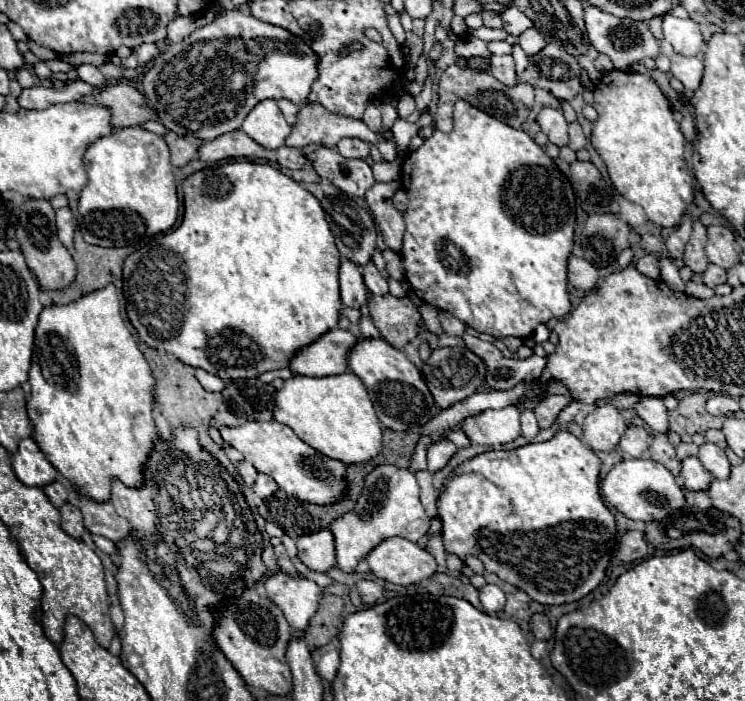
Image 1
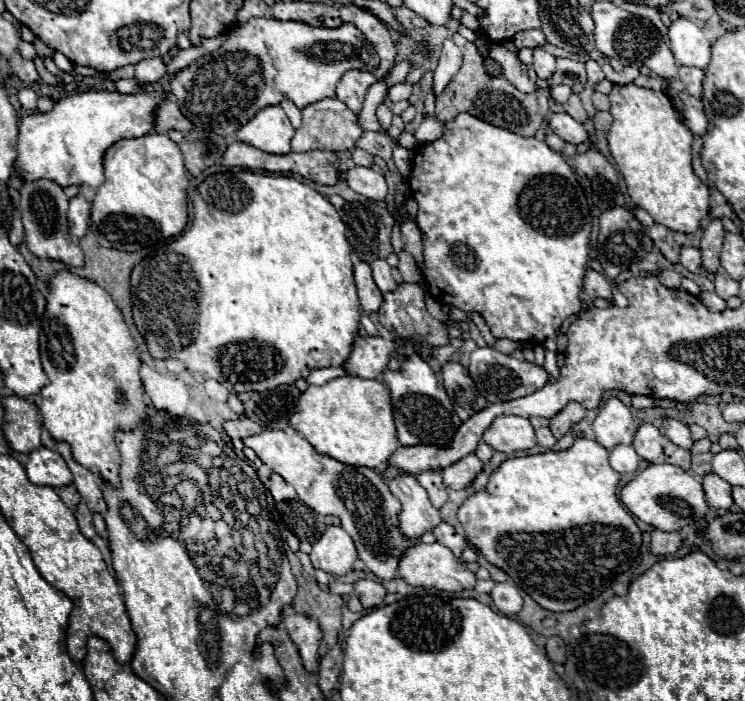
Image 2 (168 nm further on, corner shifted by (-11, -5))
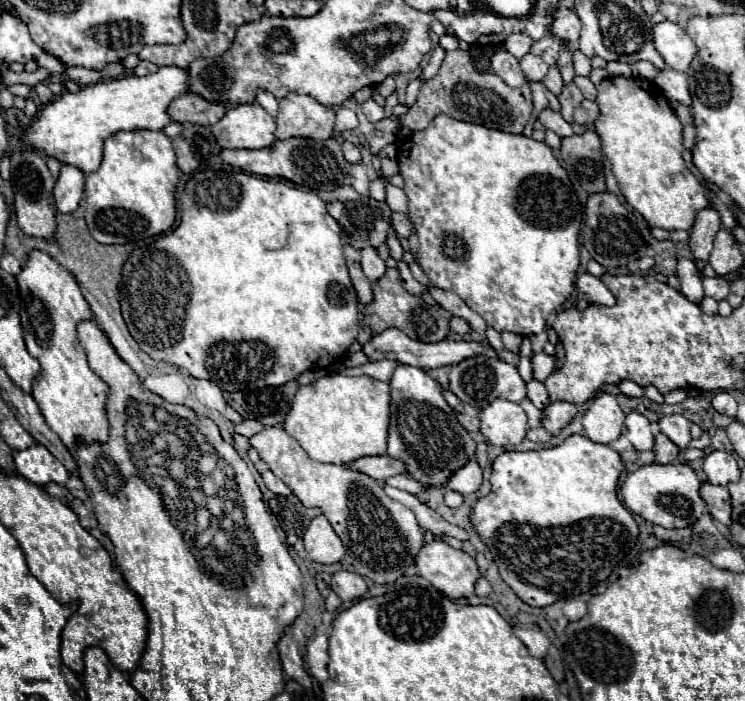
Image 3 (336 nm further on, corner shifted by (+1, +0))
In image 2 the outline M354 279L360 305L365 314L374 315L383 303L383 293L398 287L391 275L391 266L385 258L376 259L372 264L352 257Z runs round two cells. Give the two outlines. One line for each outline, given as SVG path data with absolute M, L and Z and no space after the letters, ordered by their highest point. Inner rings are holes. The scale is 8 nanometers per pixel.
M352 257L354 266L354 279L360 305L365 314L374 315L383 303L383 294L378 289L372 277L369 263Z
M385 258L376 259L376 261L373 261L373 263L370 264L374 282L382 294L394 291L396 287L398 287L397 282L391 275L391 266L388 265L386 261Z

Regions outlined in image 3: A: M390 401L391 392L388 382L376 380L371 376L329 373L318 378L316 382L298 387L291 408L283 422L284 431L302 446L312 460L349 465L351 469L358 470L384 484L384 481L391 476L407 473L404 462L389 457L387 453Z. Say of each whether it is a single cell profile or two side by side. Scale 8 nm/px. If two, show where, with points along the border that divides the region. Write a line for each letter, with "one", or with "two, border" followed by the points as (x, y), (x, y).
A: two, border (387, 453), (363, 455), (348, 464)

